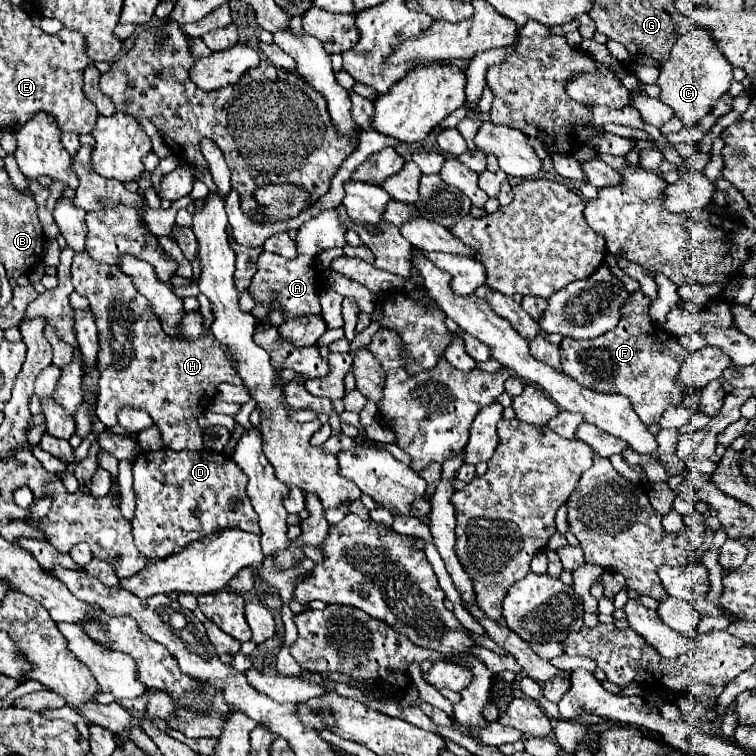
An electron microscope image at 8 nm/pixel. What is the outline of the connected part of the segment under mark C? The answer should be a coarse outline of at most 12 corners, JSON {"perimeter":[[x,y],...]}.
{"perimeter":[[699,26],[661,66],[659,100],[693,126],[729,90],[733,66]]}

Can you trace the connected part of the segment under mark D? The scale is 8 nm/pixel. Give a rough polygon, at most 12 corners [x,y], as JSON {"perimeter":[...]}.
{"perimeter":[[223,452],[133,460],[135,546],[157,562],[225,528],[259,534]]}

